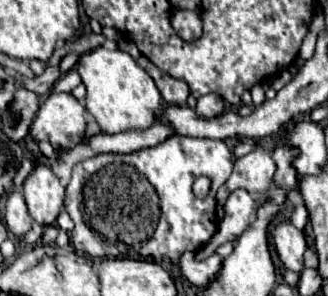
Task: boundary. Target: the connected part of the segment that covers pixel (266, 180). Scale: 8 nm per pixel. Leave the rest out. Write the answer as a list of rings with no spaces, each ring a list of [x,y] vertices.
[[[256,147],[248,155],[236,159],[230,179],[218,189],[218,203],[224,205],[234,189],[246,189],[250,195],[266,195],[272,187],[274,173],[276,165],[272,157],[262,147]]]

